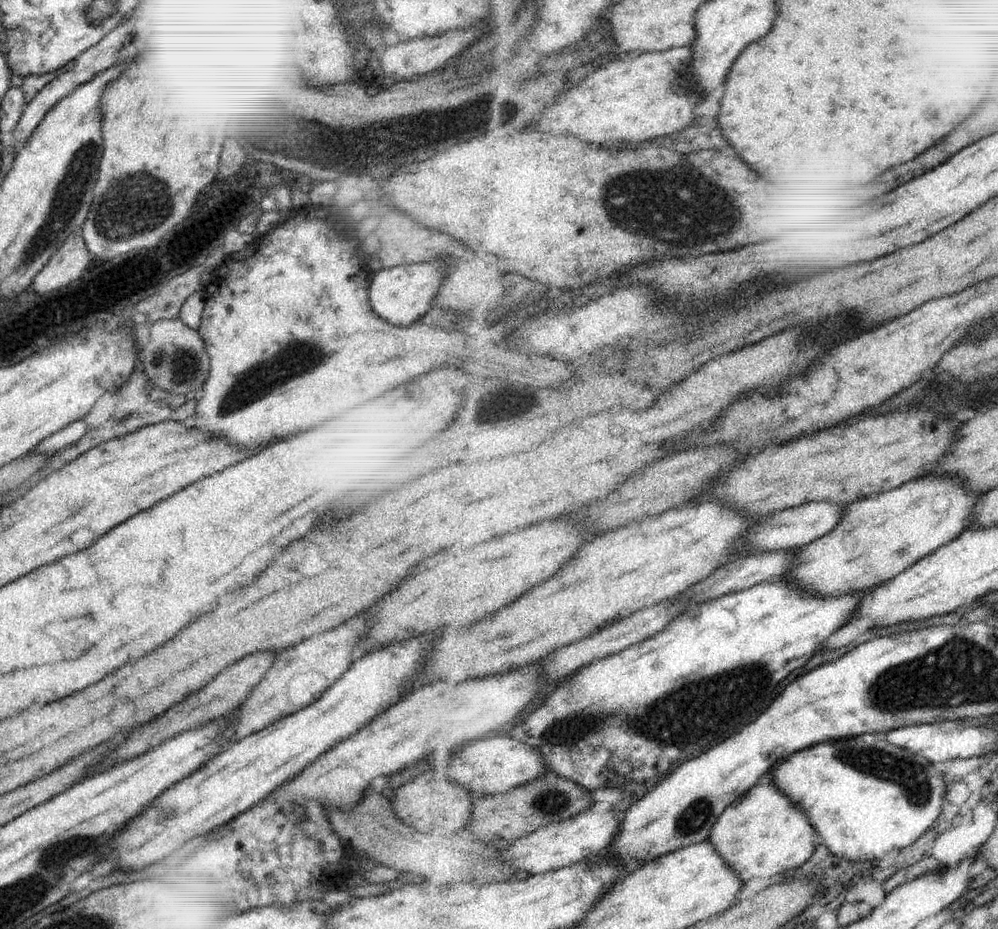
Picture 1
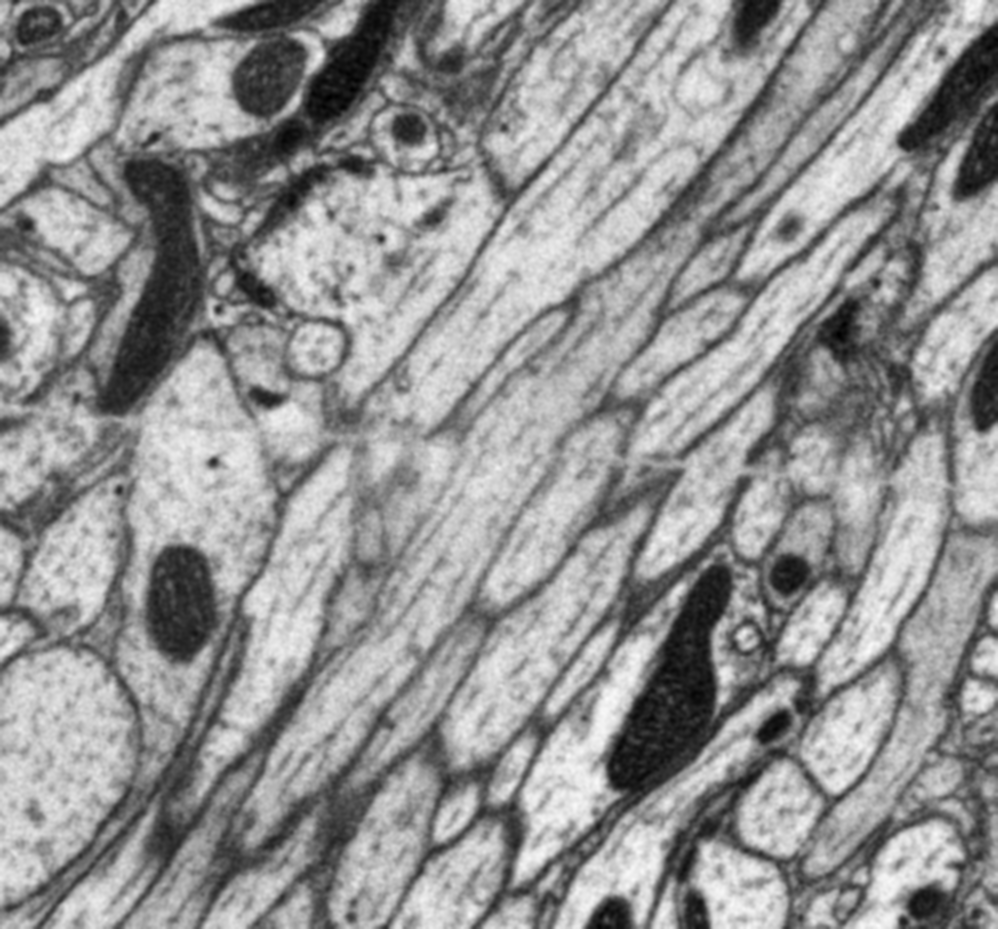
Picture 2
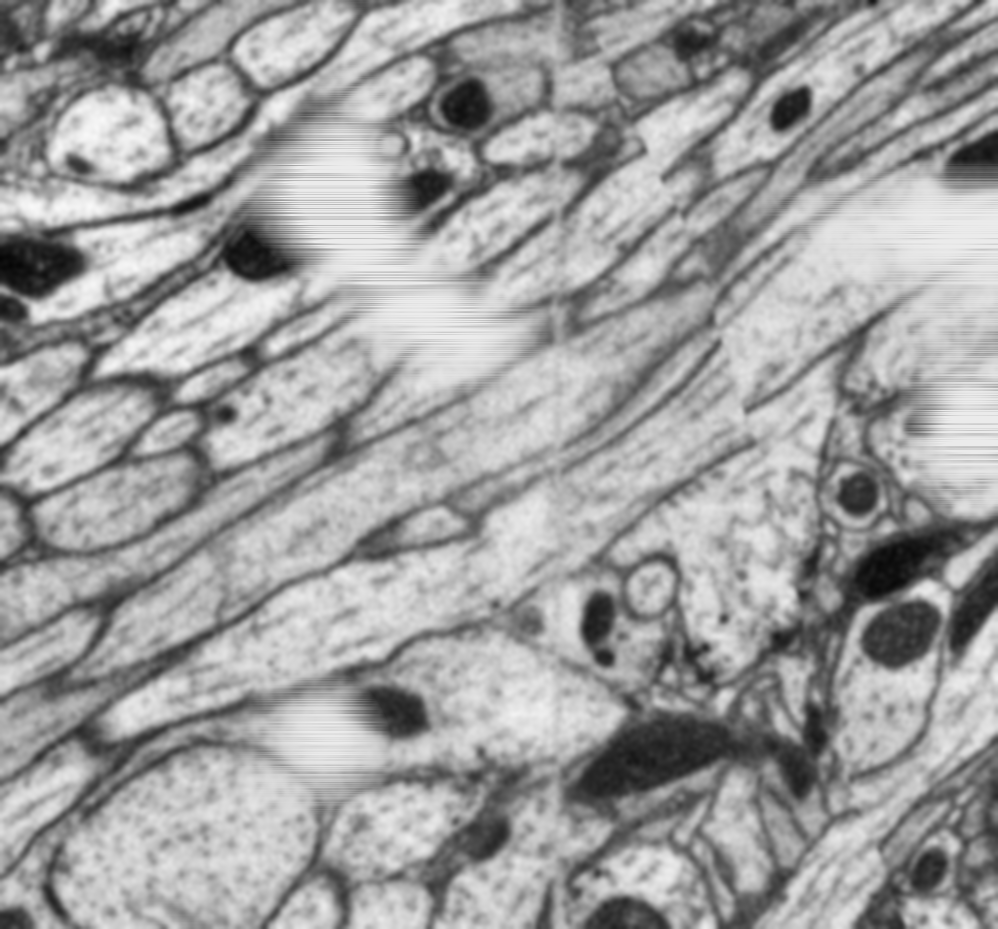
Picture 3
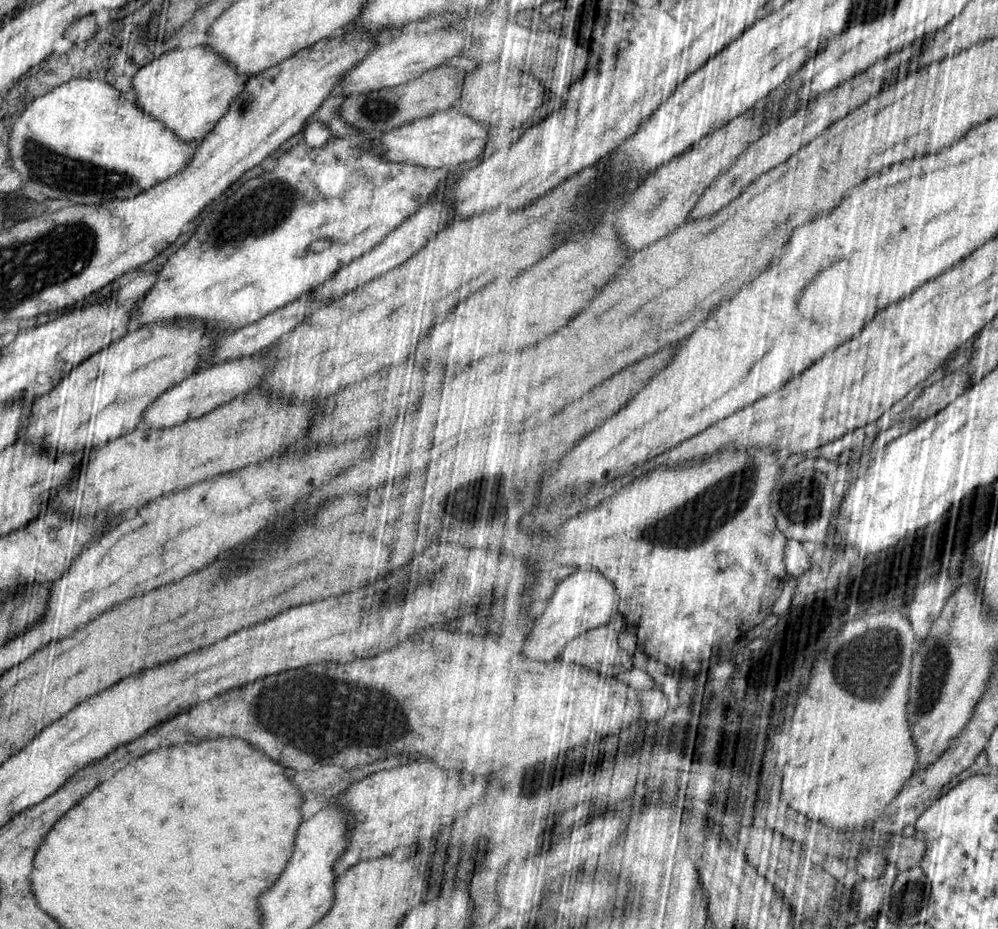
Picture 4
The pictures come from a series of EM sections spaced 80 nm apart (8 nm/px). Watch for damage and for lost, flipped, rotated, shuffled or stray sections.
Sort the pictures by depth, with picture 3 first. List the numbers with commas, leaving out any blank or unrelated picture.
3, 2, 1, 4

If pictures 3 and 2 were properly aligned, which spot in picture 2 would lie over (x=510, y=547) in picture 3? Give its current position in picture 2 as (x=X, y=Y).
(x=355, y=485)

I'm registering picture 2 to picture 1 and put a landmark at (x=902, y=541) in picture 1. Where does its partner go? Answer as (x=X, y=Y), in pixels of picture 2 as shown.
(x=471, y=889)

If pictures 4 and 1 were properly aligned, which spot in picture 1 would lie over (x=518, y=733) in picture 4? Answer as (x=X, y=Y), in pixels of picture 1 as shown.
(x=487, y=167)

